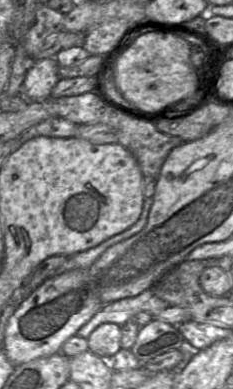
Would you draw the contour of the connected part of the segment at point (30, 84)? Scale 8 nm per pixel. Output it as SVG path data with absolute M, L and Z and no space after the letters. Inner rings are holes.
M55 57L33 59L25 74L21 95L29 101L44 101L59 80L59 64Z

